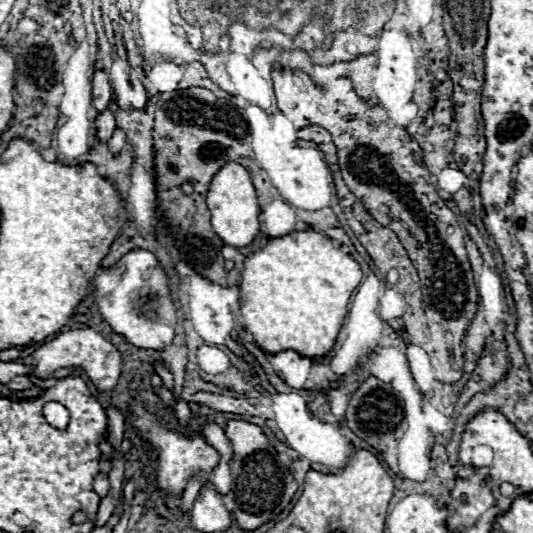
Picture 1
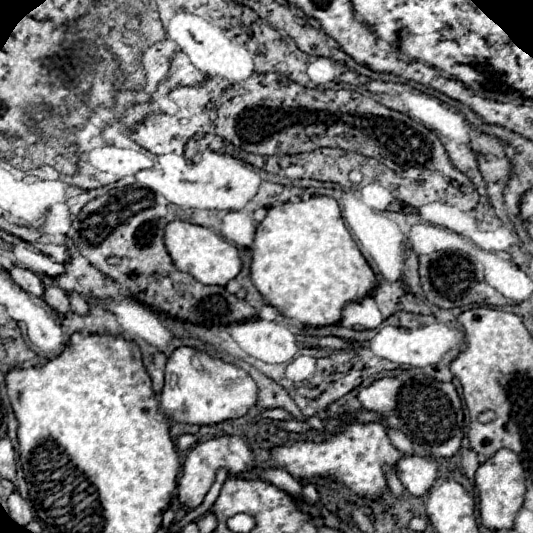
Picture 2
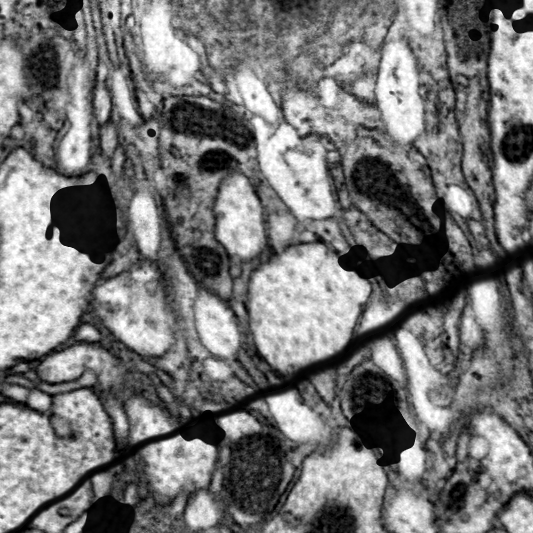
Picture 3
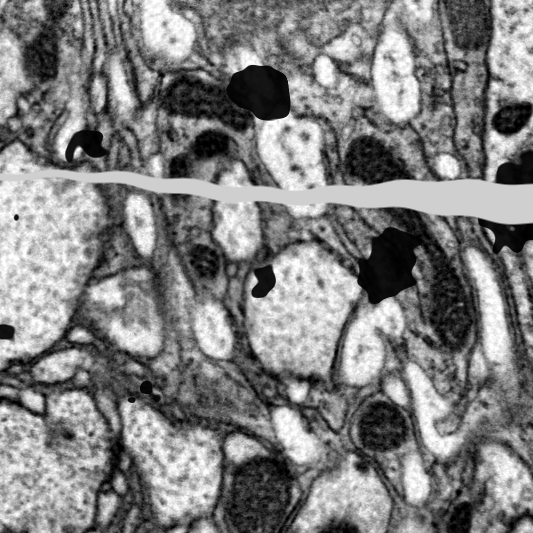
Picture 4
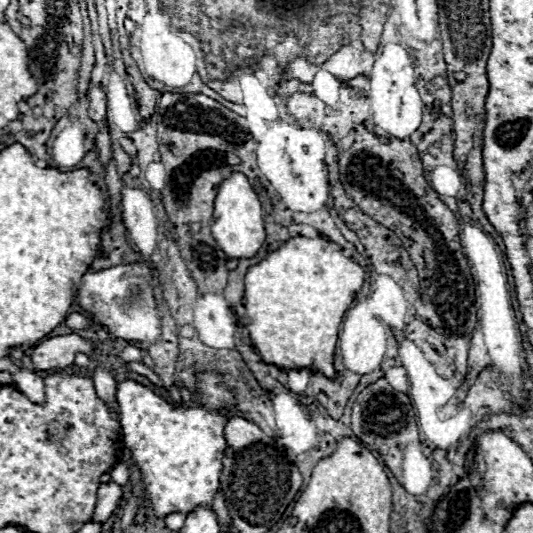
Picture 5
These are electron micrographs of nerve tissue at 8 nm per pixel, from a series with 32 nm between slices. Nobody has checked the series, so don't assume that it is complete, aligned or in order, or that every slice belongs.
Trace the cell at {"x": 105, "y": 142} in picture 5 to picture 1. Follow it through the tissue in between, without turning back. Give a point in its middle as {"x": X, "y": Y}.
{"x": 106, "y": 121}

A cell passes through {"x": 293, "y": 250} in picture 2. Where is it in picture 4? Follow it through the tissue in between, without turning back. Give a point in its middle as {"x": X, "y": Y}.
{"x": 294, "y": 310}

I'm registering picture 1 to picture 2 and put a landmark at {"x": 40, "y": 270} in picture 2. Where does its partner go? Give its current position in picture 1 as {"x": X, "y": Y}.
{"x": 116, "y": 97}

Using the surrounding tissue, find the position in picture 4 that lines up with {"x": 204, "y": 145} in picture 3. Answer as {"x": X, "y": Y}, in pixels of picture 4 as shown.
{"x": 201, "y": 124}

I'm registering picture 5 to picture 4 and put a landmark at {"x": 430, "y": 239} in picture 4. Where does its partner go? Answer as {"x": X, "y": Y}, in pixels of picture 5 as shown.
{"x": 430, "y": 223}

